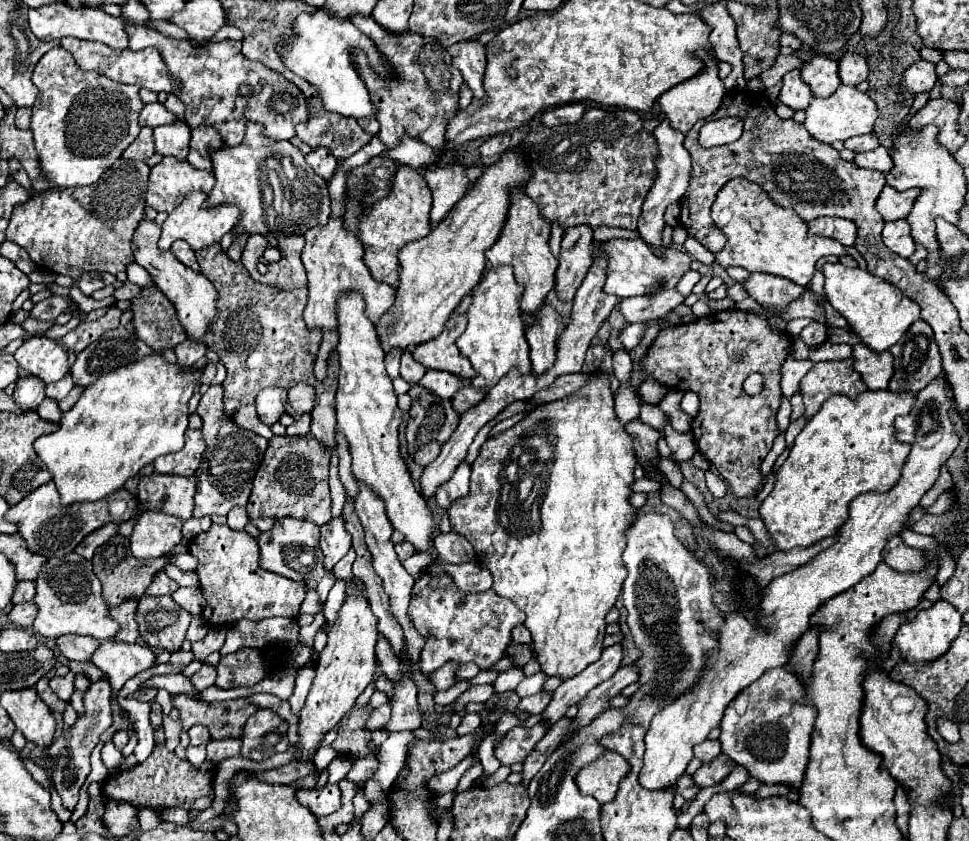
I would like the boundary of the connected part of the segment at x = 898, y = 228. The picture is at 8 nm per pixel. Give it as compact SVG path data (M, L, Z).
M904 219L886 223L884 231L882 231L882 241L894 253L898 253L900 257L906 257L906 259L916 251L914 241L910 237L910 225Z

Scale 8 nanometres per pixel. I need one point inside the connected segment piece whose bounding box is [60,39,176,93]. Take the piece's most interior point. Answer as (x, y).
(145, 68)

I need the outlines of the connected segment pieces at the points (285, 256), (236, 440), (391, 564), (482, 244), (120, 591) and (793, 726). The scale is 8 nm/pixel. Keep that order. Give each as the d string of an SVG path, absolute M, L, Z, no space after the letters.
M302 235L278 237L278 249L282 253L282 259L278 263L268 263L268 273L262 275L262 283L274 285L278 289L304 287L308 281L304 265L300 261L302 247L304 247Z
M212 385L200 399L198 415L204 421L202 435L206 441L206 451L200 469L196 471L196 507L194 517L206 517L206 515L228 515L232 507L246 507L250 491L252 491L252 479L258 471L258 465L262 463L262 455L268 447L268 441L264 437L258 437L252 431L238 429L230 417L222 409L222 387Z
M358 481L358 495L356 495L356 513L358 513L358 519L362 523L365 531L365 542L368 546L370 553L372 553L372 567L376 571L376 575L382 579L384 583L384 591L388 593L390 597L390 611L394 613L394 617L398 619L398 623L402 625L404 633L406 633L406 653L410 657L410 661L406 663L410 667L410 673L412 673L412 679L414 683L418 685L418 703L422 707L422 713L430 713L432 707L432 695L434 695L434 687L430 685L430 681L426 679L426 675L418 673L416 671L416 665L418 665L418 655L422 651L422 645L424 645L424 639L420 637L420 633L414 629L414 625L410 625L410 617L408 617L408 603L410 603L410 589L414 587L414 579L406 573L406 569L402 567L396 551L394 551L394 544L390 541L391 535L394 532L394 527L390 525L390 519L386 517L386 505L382 505L382 499L376 495L376 493L370 493L370 489L366 489L362 485L362 481Z
M516 147L508 149L500 157L500 161L496 161L494 165L484 169L484 173L478 177L474 187L462 197L462 201L458 201L458 205L454 205L454 209L440 221L440 225L430 231L428 237L418 239L402 249L402 253L398 255L400 281L398 281L394 305L378 319L378 325L374 325L376 333L378 333L378 341L386 353L390 353L392 349L400 349L402 353L412 351L416 345L422 345L442 333L444 323L450 317L450 313L454 311L454 307L462 301L462 297L466 297L478 285L478 279L482 277L482 273L486 269L484 253L486 253L486 249L490 249L490 245L494 245L494 241L506 221L506 211L510 205L510 189L524 185L524 181L528 177L530 177L530 169L524 161L524 153L522 151L518 153Z
M114 535L108 543L104 543L102 547L96 549L92 565L94 565L96 577L102 583L102 595L106 599L108 607L118 607L120 601L128 601L130 597L140 599L146 593L148 585L152 583L152 577L168 565L168 559L160 557L156 561L138 561L130 551L130 541L126 537Z
M784 667L764 673L726 707L720 723L722 753L746 767L746 771L764 785L786 785L792 791L800 791L810 761L810 735L816 719L816 709L802 699L804 689L796 675Z

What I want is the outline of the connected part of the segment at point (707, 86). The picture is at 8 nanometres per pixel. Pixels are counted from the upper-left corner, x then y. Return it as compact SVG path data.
M706 57L706 69L700 75L696 75L694 79L688 79L684 83L676 85L674 89L668 89L666 93L662 93L658 103L660 103L666 119L670 121L670 125L686 135L694 127L696 121L712 117L718 111L718 105L722 105L724 93L726 93L726 89L718 77L718 67L714 65L714 61L710 57Z

